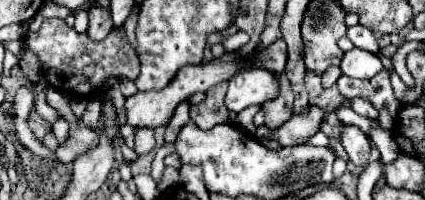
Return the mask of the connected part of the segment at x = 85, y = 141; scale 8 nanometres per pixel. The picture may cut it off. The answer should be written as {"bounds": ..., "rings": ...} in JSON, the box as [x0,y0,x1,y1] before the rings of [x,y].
{"bounds":[55,120,99,162],"rings":[[[79,120],[79,124],[71,126],[71,138],[69,138],[63,146],[59,146],[59,148],[55,150],[55,156],[57,156],[59,160],[71,162],[75,156],[79,156],[79,154],[87,152],[89,148],[93,148],[97,142],[99,142],[99,140],[97,140],[97,134]]]}

